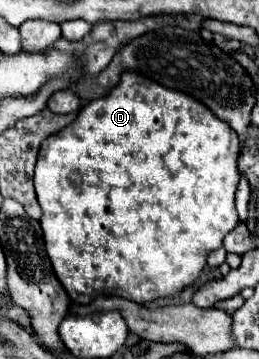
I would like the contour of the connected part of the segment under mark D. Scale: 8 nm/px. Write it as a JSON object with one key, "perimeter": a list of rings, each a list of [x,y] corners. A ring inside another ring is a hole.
{"perimeter":[[[135,71],[121,73],[119,83],[105,97],[89,101],[79,111],[77,119],[71,125],[47,137],[39,149],[33,183],[39,205],[43,209],[41,229],[45,237],[45,249],[71,301],[83,305],[83,303],[91,303],[97,295],[117,295],[135,303],[149,303],[161,297],[173,297],[185,287],[193,285],[199,279],[203,267],[207,265],[207,255],[219,249],[223,245],[225,235],[233,231],[239,223],[237,209],[235,209],[235,191],[239,185],[237,157],[239,157],[239,137],[229,127],[229,123],[215,117],[215,113],[207,105],[203,105],[201,101],[195,101],[191,95],[179,93],[175,89],[167,89],[165,85],[159,85],[157,81],[151,81]]]}

